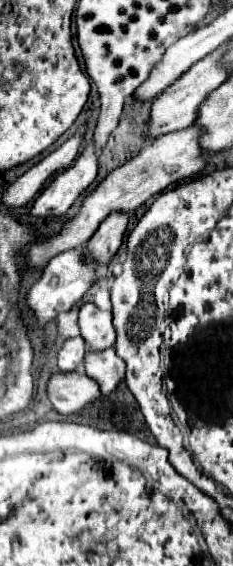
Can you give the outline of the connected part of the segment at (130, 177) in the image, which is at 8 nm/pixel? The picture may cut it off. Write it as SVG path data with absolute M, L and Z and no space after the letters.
M191 125L187 129L161 135L151 145L145 145L137 157L133 157L125 165L111 171L107 175L107 179L101 181L101 185L83 201L79 213L65 223L65 227L61 229L59 235L55 235L53 239L49 239L45 243L31 245L29 267L45 267L45 263L51 257L55 257L57 253L75 249L75 247L81 247L83 243L87 243L91 239L91 235L95 233L95 229L101 225L101 221L111 211L115 211L115 209L135 211L151 195L157 195L157 193L165 191L169 185L181 183L185 179L191 179L191 177L203 173L205 167L209 165L209 159L213 157L213 153L209 153L201 147L201 135L203 135L203 129L199 125Z

